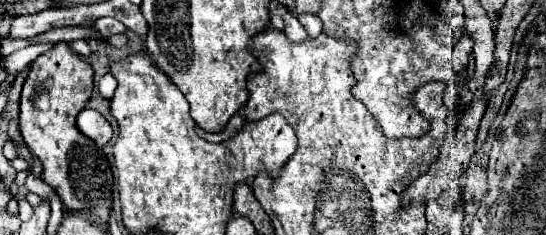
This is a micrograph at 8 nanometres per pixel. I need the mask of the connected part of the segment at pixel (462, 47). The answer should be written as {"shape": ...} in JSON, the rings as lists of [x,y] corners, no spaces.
{"shape":[[[462,35],[460,37],[460,41],[456,43],[456,47],[454,47],[454,51],[456,51],[456,55],[454,55],[454,65],[456,65],[456,73],[458,71],[462,71],[462,69],[466,69],[466,61],[468,61],[468,55],[470,55],[470,51],[472,51],[472,37],[470,35]]]}

